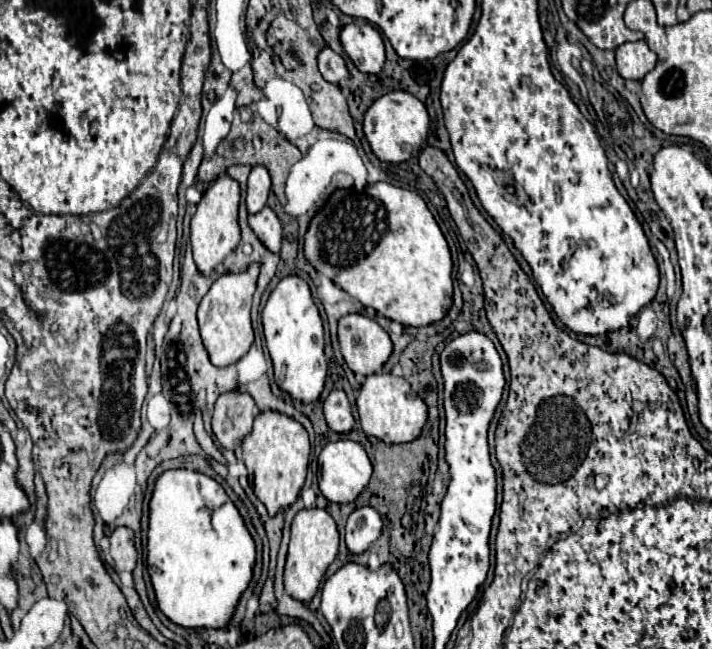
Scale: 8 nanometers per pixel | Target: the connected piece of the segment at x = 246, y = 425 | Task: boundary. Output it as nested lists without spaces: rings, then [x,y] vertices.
[[[230,391],[218,397],[212,417],[212,431],[224,449],[234,451],[252,431],[254,399],[244,391]]]

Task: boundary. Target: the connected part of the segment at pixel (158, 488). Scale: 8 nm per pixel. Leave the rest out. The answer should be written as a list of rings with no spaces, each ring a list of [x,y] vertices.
[[[168,469],[156,481],[148,521],[148,573],[160,611],[176,625],[222,629],[232,619],[240,595],[246,591],[256,563],[256,545],[238,509],[212,477],[192,469]]]

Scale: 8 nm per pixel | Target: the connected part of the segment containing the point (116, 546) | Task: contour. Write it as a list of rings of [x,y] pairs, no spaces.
[[[116,527],[110,535],[110,557],[120,571],[134,571],[138,553],[134,549],[134,533],[128,527]]]

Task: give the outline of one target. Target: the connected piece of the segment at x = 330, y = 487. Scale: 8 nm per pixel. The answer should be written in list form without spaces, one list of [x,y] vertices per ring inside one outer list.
[[[350,439],[328,443],[318,457],[318,465],[320,465],[320,491],[332,503],[354,501],[362,493],[362,489],[368,485],[370,475],[372,475],[372,465],[364,447]]]

